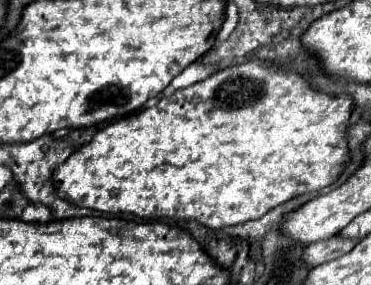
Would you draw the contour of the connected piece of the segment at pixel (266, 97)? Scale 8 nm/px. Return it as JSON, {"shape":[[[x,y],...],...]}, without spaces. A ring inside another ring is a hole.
{"shape":[[[245,62],[239,66],[219,70],[217,74],[209,76],[207,80],[197,82],[189,88],[177,90],[169,98],[161,98],[157,104],[143,108],[137,114],[131,114],[127,118],[119,118],[119,120],[107,124],[91,138],[91,142],[83,144],[79,150],[75,150],[75,154],[71,154],[71,158],[67,158],[67,162],[63,162],[63,166],[59,166],[59,170],[55,170],[55,188],[59,190],[59,194],[65,194],[69,202],[83,206],[83,208],[99,210],[99,212],[111,212],[111,214],[129,212],[139,218],[151,218],[151,220],[195,220],[207,228],[225,228],[225,226],[233,226],[233,224],[243,224],[247,220],[261,218],[265,212],[287,202],[293,196],[299,196],[305,192],[315,192],[315,190],[321,190],[321,188],[333,184],[333,180],[339,176],[341,168],[349,160],[347,158],[345,128],[349,124],[351,104],[353,102],[349,96],[331,98],[327,94],[311,90],[309,84],[297,74],[273,70],[265,62]]]}

